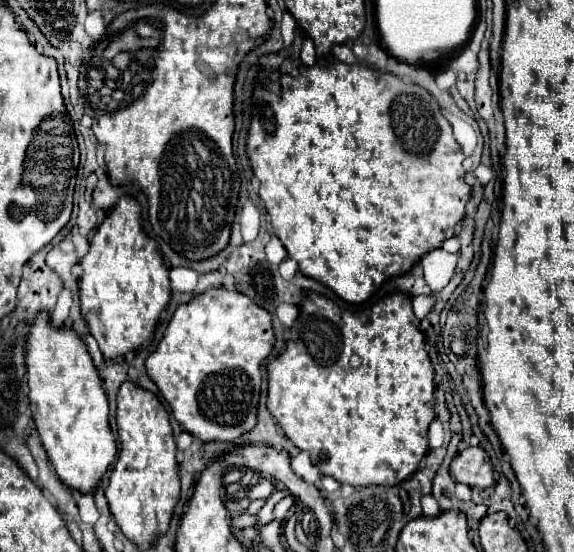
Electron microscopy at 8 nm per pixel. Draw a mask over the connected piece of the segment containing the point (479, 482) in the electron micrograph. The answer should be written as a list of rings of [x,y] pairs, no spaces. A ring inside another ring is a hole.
[[[466,447],[460,451],[450,465],[450,475],[458,483],[466,483],[470,487],[484,489],[494,483],[494,467],[482,447]]]

